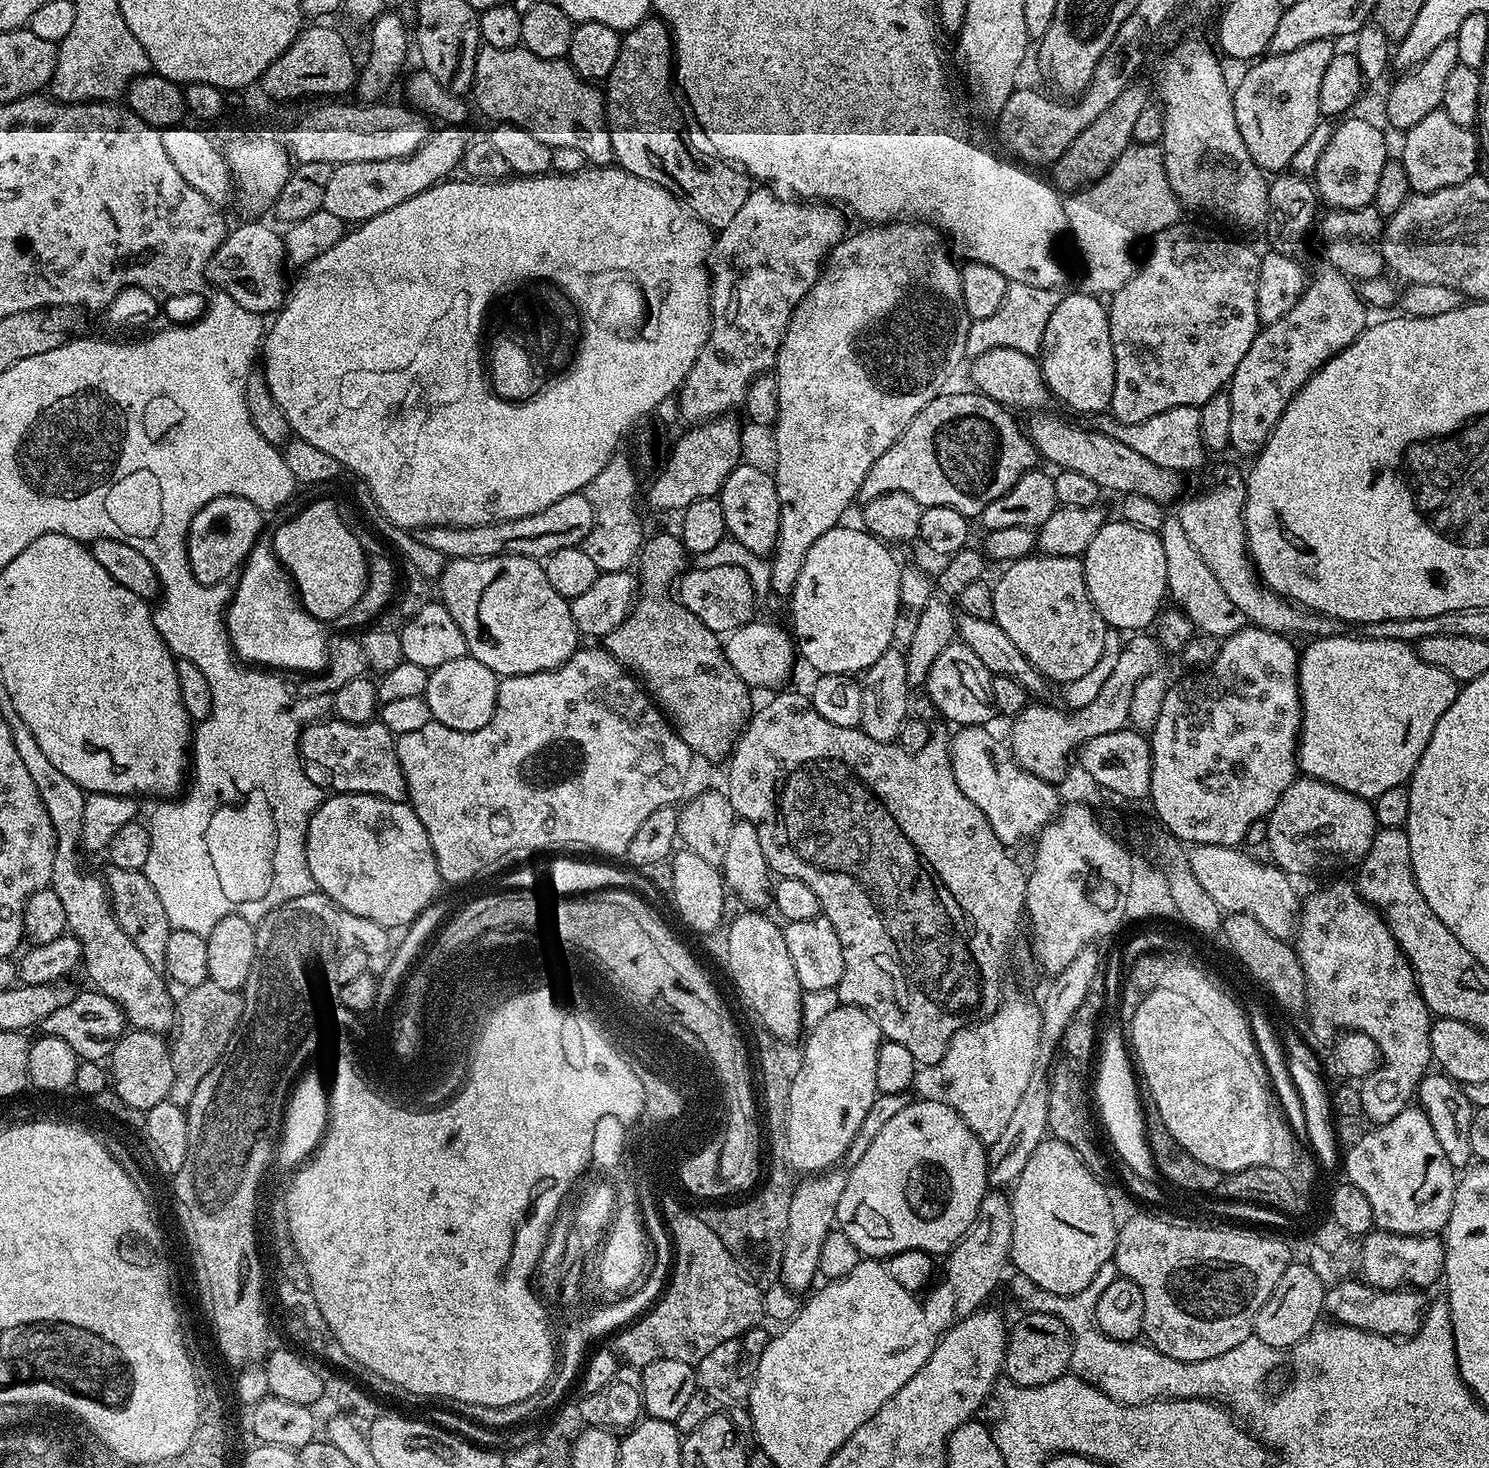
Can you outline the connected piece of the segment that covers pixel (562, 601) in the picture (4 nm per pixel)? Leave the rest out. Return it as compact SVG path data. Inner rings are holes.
M525 556L448 560L438 577L438 596L446 610L450 610L450 618L458 622L458 630L462 630L462 638L466 638L468 655L482 662L482 666L486 666L500 678L561 668L578 651L582 640L576 630L570 601L558 594L554 586L550 586L544 573L544 565L539 560L531 560Z

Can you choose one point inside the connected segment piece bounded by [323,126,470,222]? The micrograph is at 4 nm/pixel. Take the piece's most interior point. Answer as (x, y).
(358, 191)

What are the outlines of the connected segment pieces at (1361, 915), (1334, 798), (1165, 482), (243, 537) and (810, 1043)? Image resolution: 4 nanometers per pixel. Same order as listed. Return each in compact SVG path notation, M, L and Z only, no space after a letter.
M1336 880L1333 884L1328 884L1325 888L1320 888L1317 892L1310 893L1308 897L1307 895L1303 897L1300 923L1294 935L1294 947L1298 958L1302 962L1302 970L1306 978L1306 986L1308 987L1306 1008L1307 1011L1310 1010L1310 1018L1312 1026L1315 1029L1315 1036L1320 1040L1330 1039L1329 1041L1331 1041L1339 1032L1360 1032L1366 1034L1366 1036L1370 1036L1379 1046L1383 1063L1381 1063L1379 1068L1370 1073L1369 1076L1361 1079L1358 1084L1360 1090L1360 1110L1363 1119L1372 1120L1368 1122L1371 1122L1373 1125L1390 1122L1390 1118L1395 1118L1397 1114L1402 1114L1402 1110L1413 1103L1414 1097L1417 1095L1420 1087L1420 1081L1422 1077L1427 1075L1428 1069L1426 1069L1426 1066L1428 1064L1430 1066L1433 1061L1432 1051L1430 1050L1430 1030L1432 1029L1434 1017L1429 1012L1426 1002L1420 996L1420 991L1416 985L1416 975L1413 974L1412 967L1408 965L1408 957L1400 949L1400 943L1396 941L1394 934L1389 930L1388 923L1384 921L1381 912L1373 904L1368 904L1364 901L1364 897L1357 890L1355 883L1348 881L1347 884L1344 880Z
M1301 775L1292 781L1282 798L1274 806L1274 810L1266 817L1268 822L1268 839L1266 848L1272 851L1271 863L1284 873L1293 877L1304 876L1307 872L1320 872L1323 868L1336 868L1347 860L1359 862L1370 850L1370 842L1374 842L1374 834L1378 830L1375 807L1360 796L1350 794L1338 786L1330 786L1321 780L1313 780L1310 776Z
M1044 414L1029 415L1032 417L1028 424L1026 420L1028 439L1043 459L1045 456L1050 463L1057 464L1057 469L1086 474L1086 478L1090 478L1090 482L1097 484L1105 493L1142 494L1144 498L1165 506L1171 505L1171 500L1175 501L1181 495L1181 473L1158 466L1150 462L1150 458L1142 458L1142 454L1137 454L1135 450L1130 450L1130 446L1118 442L1118 438L1107 436L1095 427L1079 428L1068 420L1040 415Z
M219 496L214 498L214 502L202 506L198 510L198 514L194 514L188 531L188 561L192 567L194 578L198 578L198 582L209 586L223 585L227 581L224 579L232 571L233 575L243 565L252 547L255 546L257 540L261 539L260 527L264 524L263 519L265 520L265 517L260 509L255 508L246 498L241 496Z
M841 1004L812 1026L807 1036L803 1041L804 1056L799 1057L800 1069L794 1074L792 1104L788 1107L792 1132L788 1136L792 1136L795 1171L815 1174L827 1171L843 1159L866 1114L870 1114L870 1106L878 1095L874 1070L878 1070L882 1037L878 1022L853 1004Z

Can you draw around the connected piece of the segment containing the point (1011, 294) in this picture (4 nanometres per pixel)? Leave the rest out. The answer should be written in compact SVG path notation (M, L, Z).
M1009 283L1006 298L1002 298L1002 306L998 306L990 318L973 320L968 325L966 334L966 353L975 358L995 348L1018 350L1028 356L1036 356L1040 350L1042 334L1046 330L1046 321L1054 306L1058 306L1061 293L1055 288L1031 288L1025 284Z

